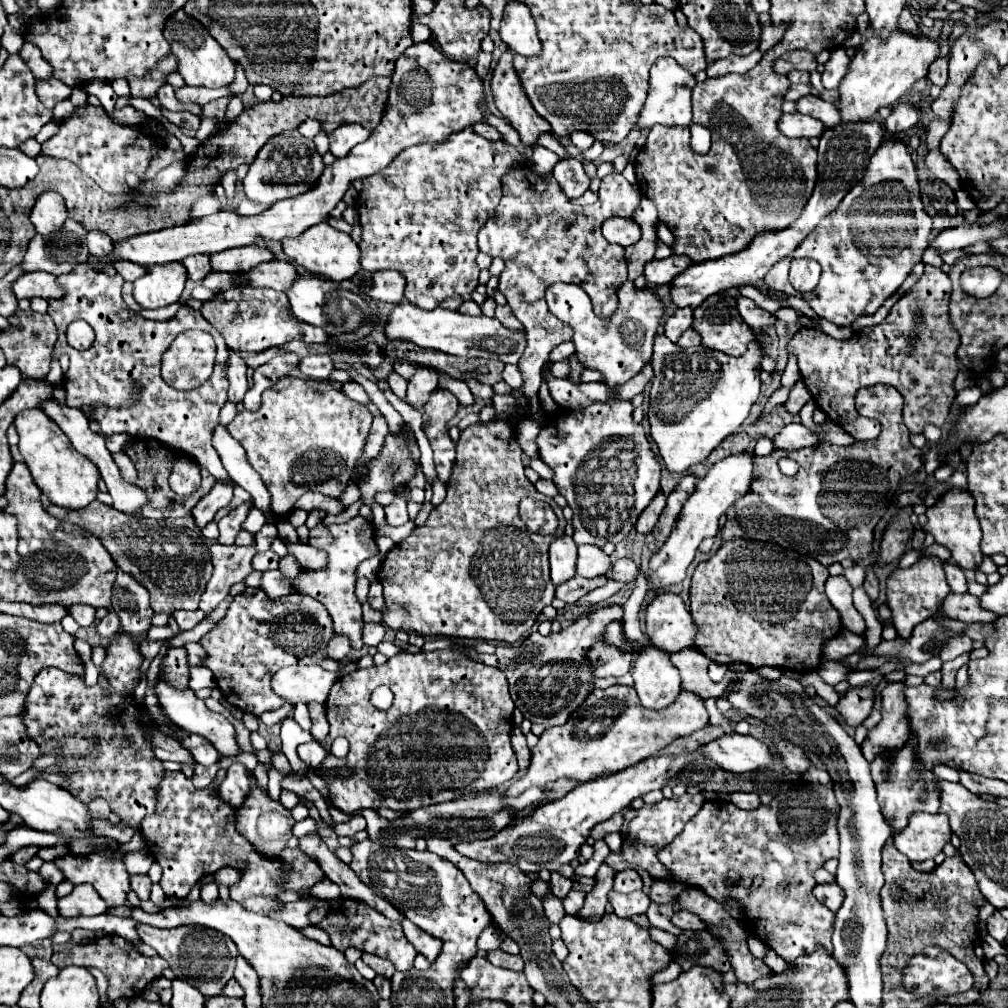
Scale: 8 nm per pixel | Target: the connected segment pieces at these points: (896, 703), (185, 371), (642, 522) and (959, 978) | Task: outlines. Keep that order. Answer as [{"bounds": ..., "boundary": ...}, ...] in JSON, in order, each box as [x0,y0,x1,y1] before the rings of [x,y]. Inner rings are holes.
[{"bounds":[861,680,909,762],"boundary":[[[905,680],[889,682],[881,690],[881,702],[883,702],[883,718],[881,722],[869,730],[867,740],[861,744],[861,750],[871,762],[875,754],[903,748],[903,744],[909,740],[909,718],[907,718],[907,700],[905,700]]]},{"bounds":[161,330,215,390],"boundary":[[[201,330],[183,332],[165,352],[161,374],[175,390],[191,390],[205,384],[215,364],[213,336]]]},{"bounds":[635,492,665,534],"boundary":[[[659,492],[659,494],[653,498],[653,502],[651,502],[651,504],[643,510],[643,514],[639,516],[639,520],[637,520],[637,524],[635,524],[637,534],[651,534],[651,530],[655,528],[659,516],[661,516],[663,506],[665,506],[665,496]]]},{"bounds":[905,946,973,996],"boundary":[[[927,946],[905,968],[905,988],[917,996],[951,996],[973,986],[971,970],[941,946]]]}]

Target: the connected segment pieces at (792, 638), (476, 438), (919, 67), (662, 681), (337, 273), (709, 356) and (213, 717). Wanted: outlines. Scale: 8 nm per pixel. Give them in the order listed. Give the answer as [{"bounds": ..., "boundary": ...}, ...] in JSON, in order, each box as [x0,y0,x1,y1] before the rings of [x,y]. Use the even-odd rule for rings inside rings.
[{"bounds":[691,540,841,670],"boundary":[[[731,540],[731,542],[725,542],[709,560],[701,562],[697,568],[695,568],[695,574],[693,574],[693,580],[691,580],[691,616],[693,616],[693,622],[695,622],[695,648],[701,650],[709,660],[717,662],[717,664],[735,664],[735,662],[743,662],[743,664],[749,664],[751,668],[761,668],[761,666],[779,666],[779,668],[791,668],[791,670],[813,670],[813,668],[819,668],[821,664],[821,646],[823,642],[837,634],[841,630],[841,620],[839,620],[839,614],[837,610],[831,606],[831,602],[827,600],[827,594],[825,594],[825,576],[829,576],[827,568],[823,564],[819,564],[815,558],[811,556],[805,556],[805,554],[799,554],[791,548],[781,548],[779,544],[771,544],[771,542],[759,542],[759,540]]]},{"bounds":[377,414,567,644],"boundary":[[[513,414],[507,418],[477,422],[461,432],[453,478],[447,484],[445,500],[433,508],[423,528],[415,528],[409,538],[405,538],[385,556],[377,576],[385,590],[387,610],[383,612],[383,622],[389,628],[415,632],[424,637],[449,636],[515,644],[533,628],[541,610],[551,604],[555,588],[549,580],[547,550],[555,538],[563,536],[567,522],[561,508],[555,508],[559,528],[553,536],[533,534],[521,522],[517,514],[517,502],[521,498],[533,496],[549,504],[553,502],[551,498],[539,494],[533,482],[529,482],[525,476],[525,452],[517,442],[517,428],[513,418],[517,418],[517,422],[523,420],[521,414]]]},{"bounds":[839,30,941,122],"boundary":[[[893,30],[889,38],[867,38],[857,54],[851,58],[849,72],[839,86],[839,112],[841,122],[865,122],[873,120],[881,106],[893,106],[903,94],[907,94],[913,84],[927,76],[931,62],[941,52],[941,36],[931,38],[927,34],[911,34],[903,30]]]},{"bounds":[633,646,681,710],"boundary":[[[647,646],[633,662],[635,690],[645,708],[663,710],[673,704],[681,692],[679,670],[671,664],[669,654]]]},{"bounds":[283,222,361,282],"boundary":[[[319,222],[317,226],[311,226],[303,234],[299,234],[297,238],[285,238],[283,252],[289,256],[291,262],[303,266],[305,270],[309,270],[317,276],[325,276],[329,280],[337,280],[337,282],[353,278],[361,268],[359,246],[353,242],[353,238],[349,234],[331,228],[327,222]]]},{"bounds":[649,336,761,474],"boundary":[[[665,336],[655,338],[649,424],[651,438],[671,474],[683,474],[691,466],[703,462],[711,450],[739,430],[759,398],[759,358],[761,350],[757,350],[757,346],[749,346],[743,356],[735,358],[717,354],[705,346],[683,350]]]},{"bounds":[155,664,241,756],"boundary":[[[163,664],[159,668],[159,674],[157,674],[157,680],[155,680],[155,694],[157,694],[157,700],[159,700],[159,706],[161,710],[169,716],[171,722],[175,722],[181,730],[185,732],[193,732],[193,734],[199,734],[199,736],[205,736],[215,748],[219,754],[223,756],[237,756],[241,750],[235,742],[235,730],[231,726],[229,720],[225,720],[221,714],[217,712],[211,712],[205,702],[201,698],[195,696],[195,692],[191,688],[175,688],[171,686],[165,678],[163,678]]]}]

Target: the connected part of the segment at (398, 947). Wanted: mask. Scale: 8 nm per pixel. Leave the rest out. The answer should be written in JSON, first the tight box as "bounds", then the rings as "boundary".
{"bounds":[309,898,417,970],"boundary":[[[349,898],[321,900],[319,906],[309,914],[309,918],[311,918],[313,926],[319,926],[329,932],[331,944],[341,952],[347,946],[355,946],[363,952],[371,952],[371,954],[391,960],[397,970],[411,970],[413,968],[413,960],[417,956],[417,950],[407,942],[400,922],[393,922],[393,920],[385,918],[381,912],[373,910],[371,906],[365,906],[365,902],[353,902],[349,906]]]}

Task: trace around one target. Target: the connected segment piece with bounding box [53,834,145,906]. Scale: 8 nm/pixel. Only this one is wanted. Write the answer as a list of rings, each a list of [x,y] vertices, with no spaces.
[[[141,834],[135,836],[135,840],[121,844],[117,852],[91,852],[87,856],[73,856],[73,854],[65,854],[61,858],[55,858],[53,864],[63,872],[65,880],[69,880],[71,884],[91,884],[97,894],[109,904],[109,906],[123,906],[127,900],[127,892],[129,892],[129,874],[125,870],[125,862],[123,862],[123,854],[129,850],[141,850],[145,848],[145,838]]]

